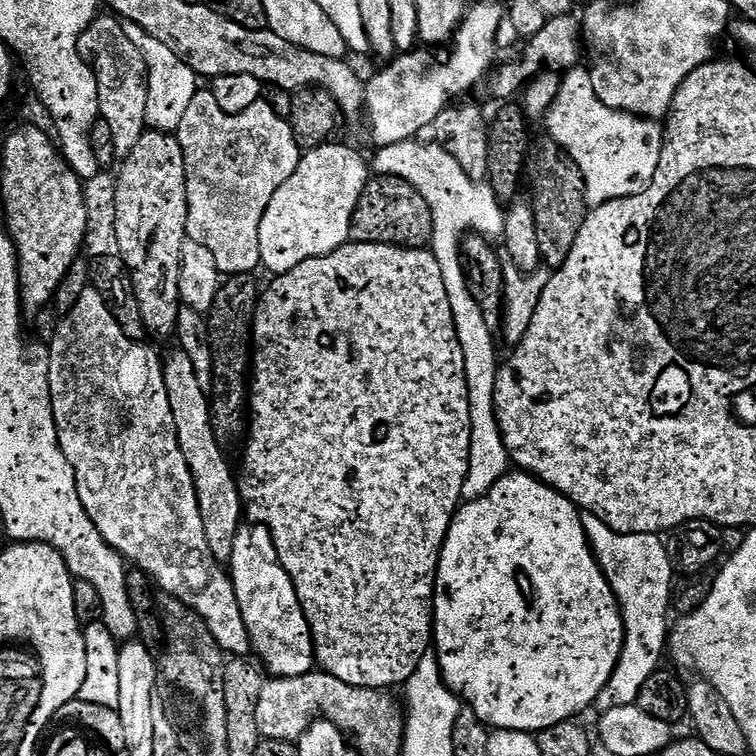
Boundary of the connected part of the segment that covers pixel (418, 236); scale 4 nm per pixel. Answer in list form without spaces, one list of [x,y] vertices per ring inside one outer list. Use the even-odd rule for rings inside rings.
[[[376,176],[369,179],[358,206],[352,215],[351,239],[357,244],[389,244],[395,248],[424,248],[432,238],[432,211],[410,186],[410,182],[397,176]]]

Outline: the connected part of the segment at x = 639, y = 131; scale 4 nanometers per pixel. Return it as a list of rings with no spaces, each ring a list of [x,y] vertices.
[[[572,67],[563,73],[557,97],[548,110],[547,124],[548,132],[552,135],[551,143],[580,171],[584,179],[584,200],[592,208],[602,206],[606,202],[630,198],[652,184],[654,174],[658,170],[658,162],[662,158],[663,127],[655,120],[646,120],[642,116],[632,116],[628,112],[608,108],[594,94],[587,67]]]

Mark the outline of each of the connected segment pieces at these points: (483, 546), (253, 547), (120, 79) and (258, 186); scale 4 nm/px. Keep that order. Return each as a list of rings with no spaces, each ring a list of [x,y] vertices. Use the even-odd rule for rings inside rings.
[[[523,470],[509,471],[485,496],[461,503],[452,517],[452,525],[448,527],[436,567],[436,590],[432,593],[432,644],[445,686],[472,708],[489,729],[537,734],[555,724],[571,721],[588,707],[591,709],[606,682],[610,682],[614,666],[618,666],[624,645],[624,619],[620,613],[620,603],[588,542],[580,509],[550,485]]]
[[[241,530],[234,538],[230,575],[234,590],[238,594],[242,622],[246,622],[246,630],[252,643],[251,651],[260,655],[259,663],[273,677],[305,676],[313,671],[316,658],[312,645],[312,628],[308,625],[308,619],[300,605],[294,582],[279,562],[269,560],[260,553],[259,546],[252,541],[248,530]]]
[[[97,15],[80,35],[80,57],[96,76],[99,119],[110,126],[116,155],[123,158],[130,154],[130,150],[134,150],[134,146],[138,146],[138,138],[142,138],[146,130],[144,119],[148,116],[148,108],[150,109],[150,68],[139,44],[126,34],[124,24],[115,15],[104,15]]]
[[[210,90],[204,92],[193,91],[190,95],[190,106],[186,106],[186,114],[180,116],[180,125],[176,127],[174,133],[177,142],[182,146],[182,158],[184,159],[184,169],[186,170],[186,198],[188,199],[188,239],[201,243],[214,254],[217,262],[217,270],[221,274],[228,276],[243,276],[245,274],[255,273],[261,267],[260,263],[260,243],[258,242],[258,230],[262,226],[262,214],[266,214],[266,206],[270,206],[270,198],[278,194],[278,186],[298,170],[298,162],[302,155],[302,149],[294,142],[294,134],[290,130],[287,119],[280,116],[267,104],[267,99],[261,98],[250,106],[250,110],[242,110],[242,114],[226,114],[214,102],[214,94]]]

